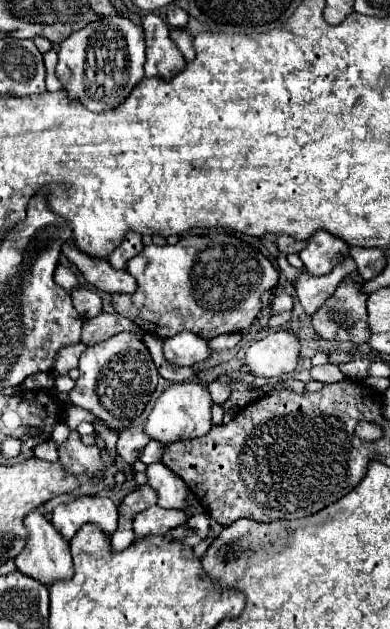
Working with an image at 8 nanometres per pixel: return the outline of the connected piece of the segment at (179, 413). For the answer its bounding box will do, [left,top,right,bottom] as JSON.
[145,383,213,443]

